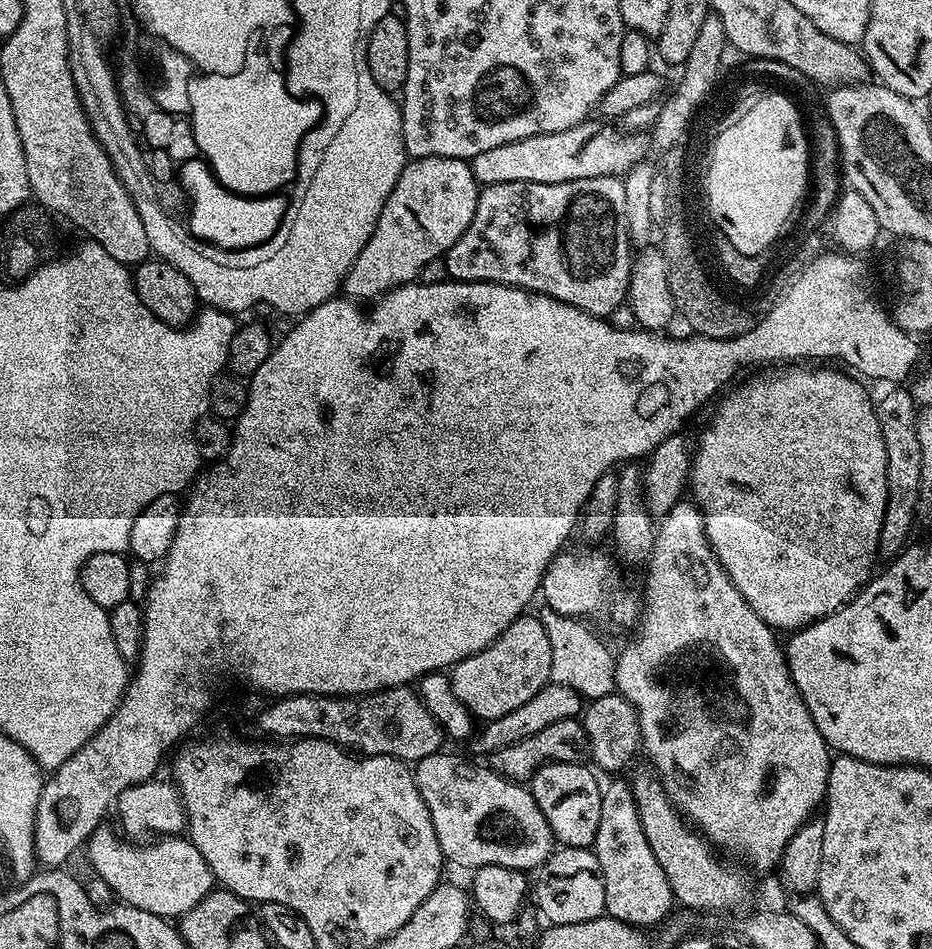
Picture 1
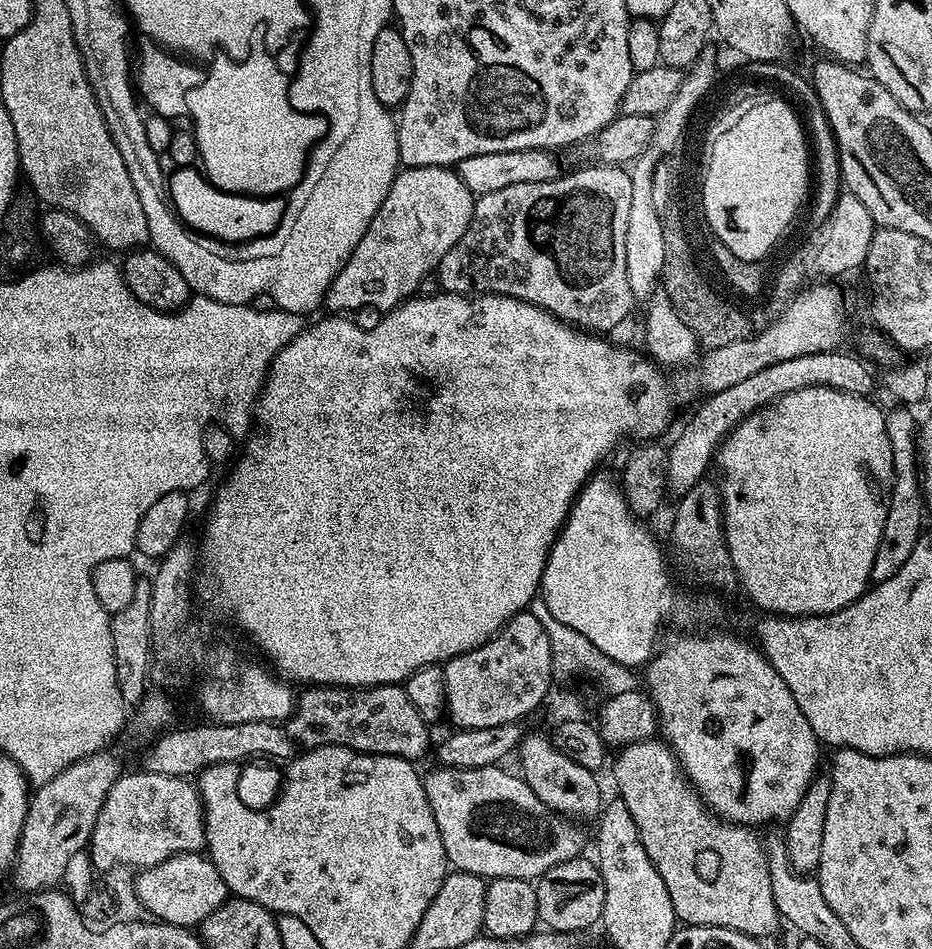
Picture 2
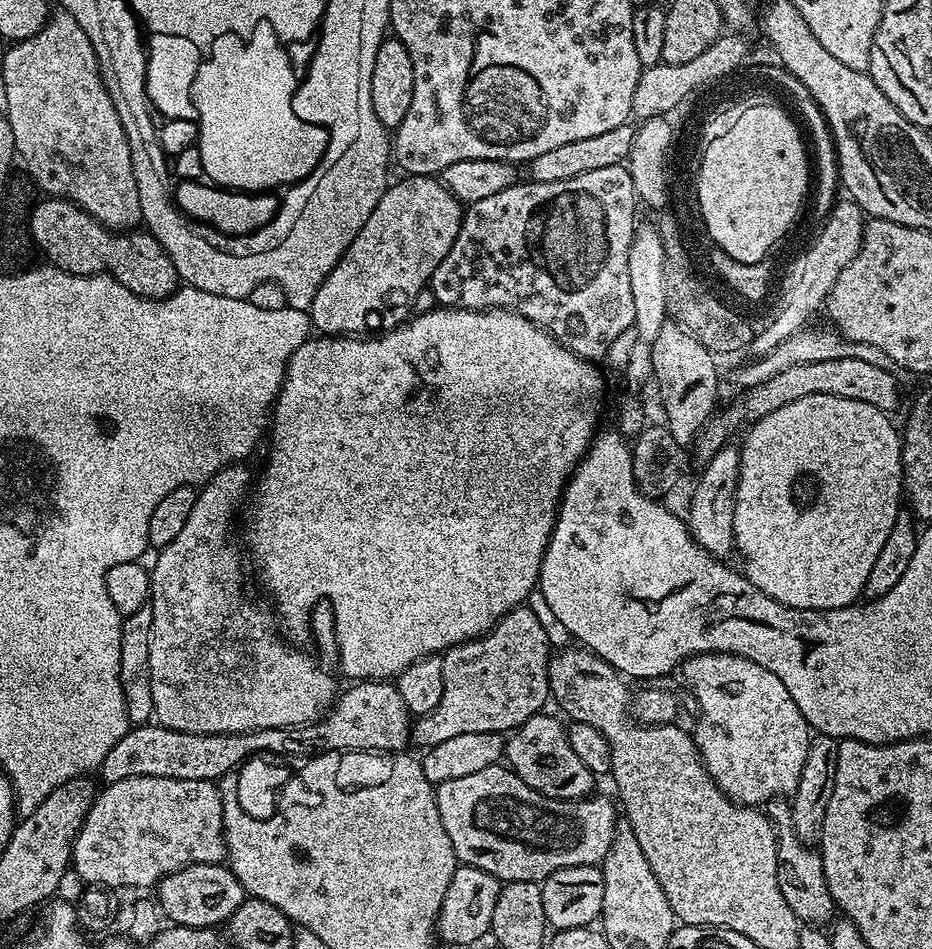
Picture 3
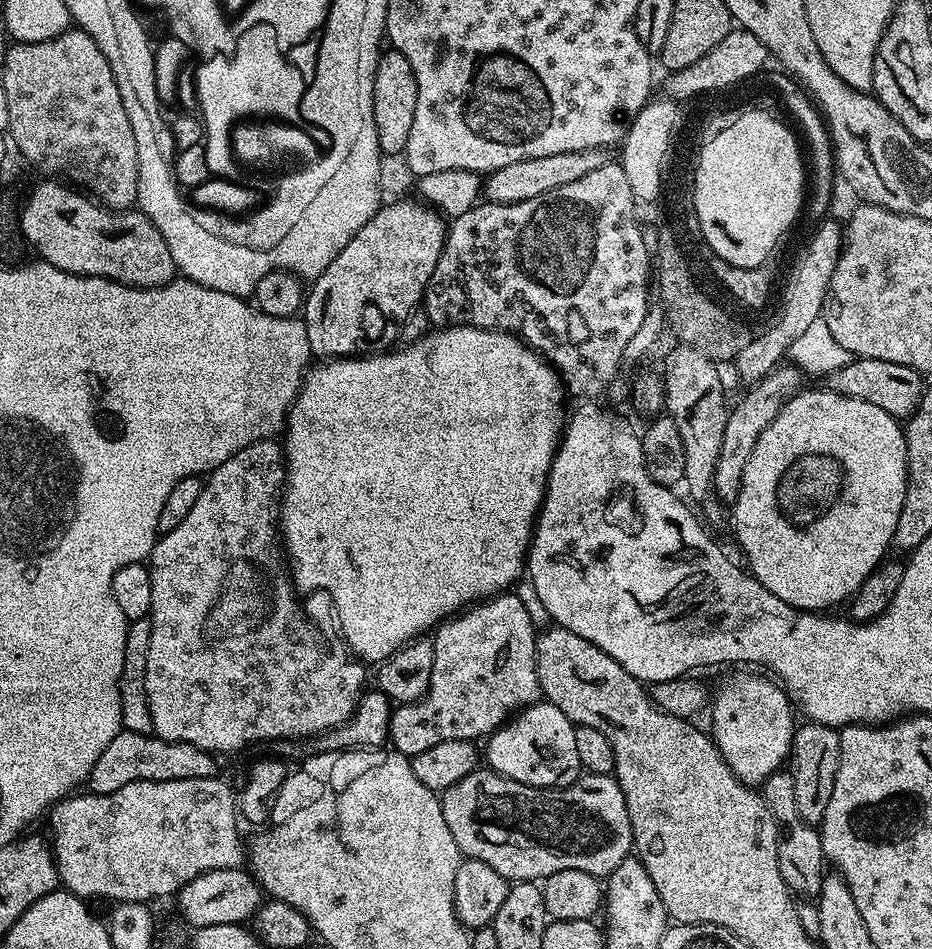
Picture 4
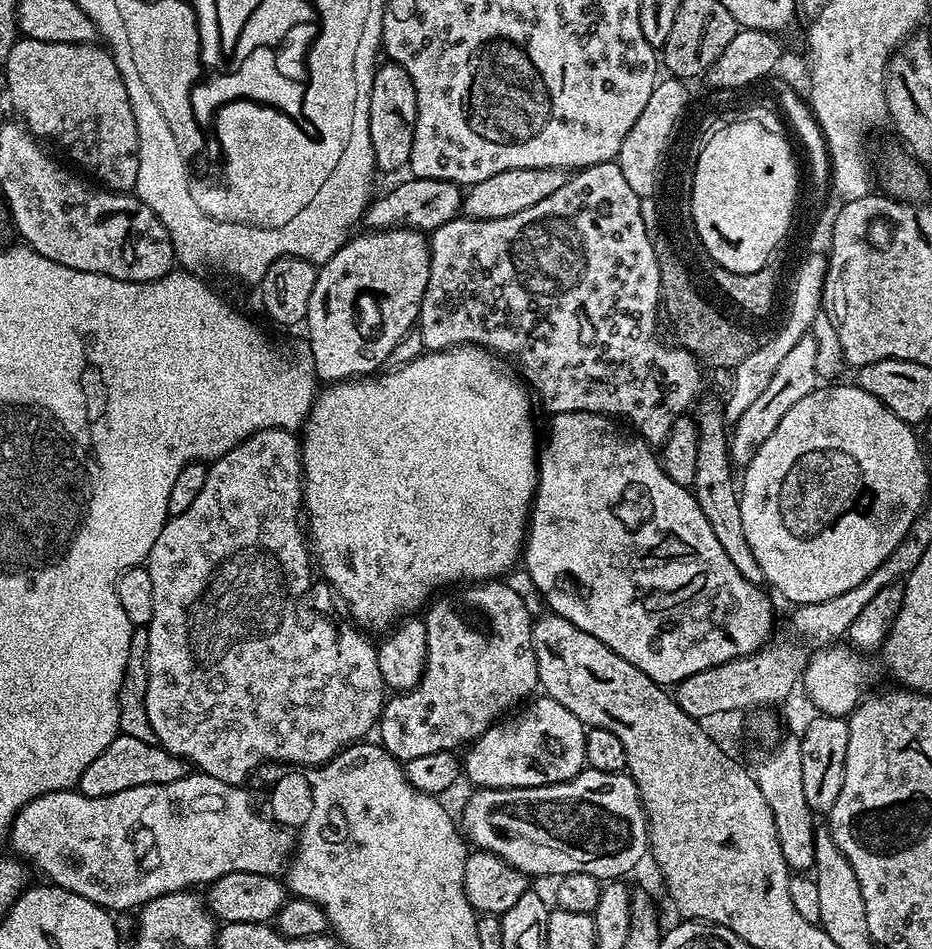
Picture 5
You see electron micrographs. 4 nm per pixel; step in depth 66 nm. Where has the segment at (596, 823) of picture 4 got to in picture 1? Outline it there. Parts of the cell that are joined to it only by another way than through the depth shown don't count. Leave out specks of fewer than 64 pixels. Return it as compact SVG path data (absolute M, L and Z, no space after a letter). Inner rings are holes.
M447 750L415 761L414 775L418 794L422 794L426 810L430 810L430 822L434 822L440 849L449 865L457 864L460 868L468 868L467 870L475 870L482 866L535 870L553 852L552 831L548 829L542 810L538 810L538 802L534 802L531 791L523 783L507 780L492 771L491 767L484 765L483 768L482 765L471 764L460 756L451 756Z

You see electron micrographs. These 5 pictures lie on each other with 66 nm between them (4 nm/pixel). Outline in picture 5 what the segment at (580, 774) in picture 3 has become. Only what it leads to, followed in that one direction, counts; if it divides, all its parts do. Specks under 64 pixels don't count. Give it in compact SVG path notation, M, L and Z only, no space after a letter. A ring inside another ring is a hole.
M541 695L539 699L525 703L515 714L492 724L477 740L471 741L467 749L469 752L462 756L462 772L466 780L468 776L472 786L537 788L547 784L563 784L584 771L585 724L574 718L566 706L558 706L558 702L550 697Z

